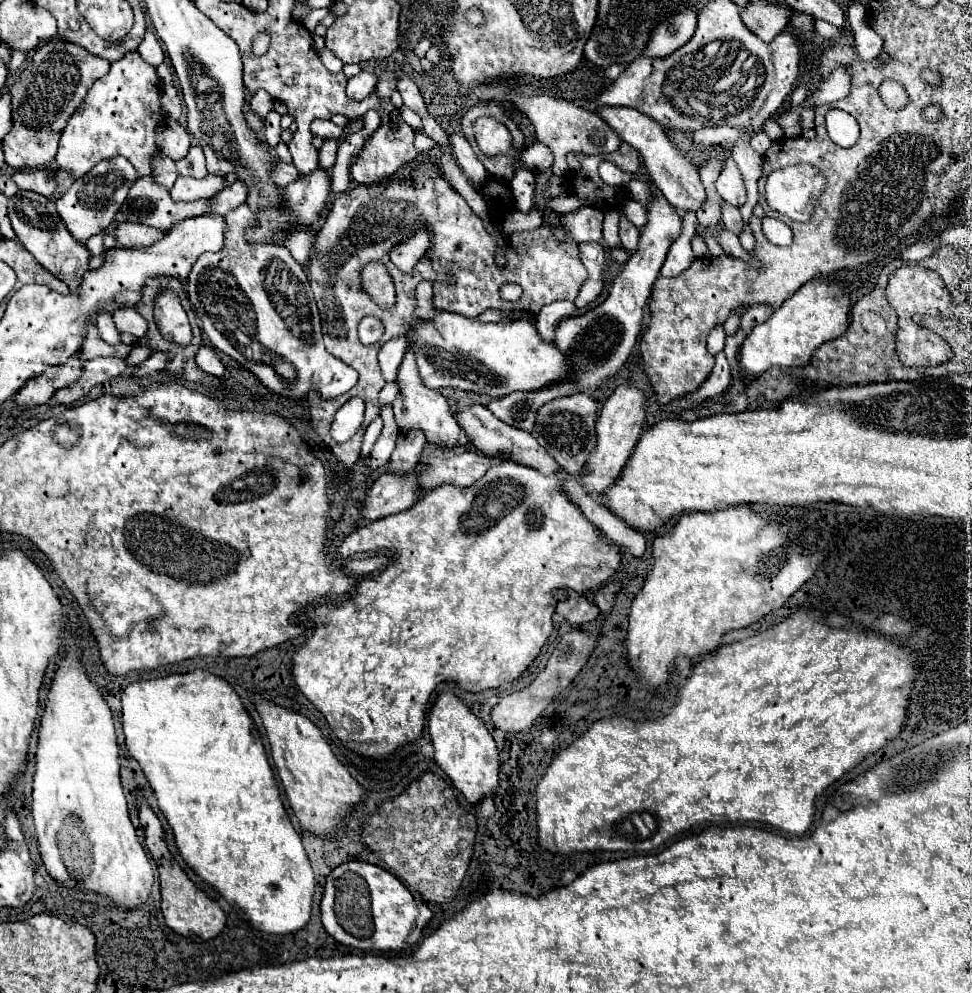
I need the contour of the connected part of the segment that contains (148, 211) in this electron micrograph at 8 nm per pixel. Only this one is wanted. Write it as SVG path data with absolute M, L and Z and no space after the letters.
M145 177L145 179L137 179L121 207L121 211L117 213L117 221L133 221L133 223L143 223L149 227L155 227L163 233L171 231L171 227L183 219L189 217L199 217L211 211L211 201L209 199L197 199L197 201L173 201L169 191L165 187L161 187L159 183L153 181L153 177Z

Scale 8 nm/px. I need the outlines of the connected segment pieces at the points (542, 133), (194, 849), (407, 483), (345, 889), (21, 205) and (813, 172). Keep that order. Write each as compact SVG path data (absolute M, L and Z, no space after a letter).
M539 93L539 95L533 95L533 97L515 95L513 97L513 107L523 111L529 117L529 121L535 127L537 141L545 143L553 151L555 163L553 163L551 171L557 177L565 177L565 165L567 165L565 155L569 151L585 153L585 155L599 155L599 153L613 153L621 145L621 137L595 111L581 109L581 107L573 105L571 101L555 99L555 97L549 97L545 93Z
M191 671L191 673L185 673L185 675L169 675L169 677L159 677L159 679L137 681L137 683L131 683L129 687L125 687L123 697L121 697L121 711L123 711L125 747L131 753L131 757L141 765L143 775L147 777L147 781L153 789L153 795L157 799L157 805L159 805L161 813L165 815L167 823L171 825L175 845L177 845L177 851L183 857L183 861L207 885L211 885L227 903L239 905L239 909L249 915L251 925L257 927L259 931L273 933L273 935L289 935L289 933L303 929L309 923L309 917L311 917L311 901L313 901L313 889L315 889L313 869L311 869L309 859L305 855L301 837L293 829L293 825L291 825L291 821L285 813L279 789L277 789L275 779L273 779L273 771L267 763L263 741L259 741L259 737L253 739L253 721L251 721L249 713L245 711L241 699L237 697L237 693L233 691L233 687L229 687L229 683L223 681L221 677L215 677L213 673L207 673L207 671Z
M419 471L405 477L383 473L367 493L367 499L361 511L363 519L377 521L381 517L407 511L421 495L421 489L417 485L417 475Z
M347 861L335 867L325 881L321 899L321 923L339 943L361 951L401 951L413 947L433 913L427 905L417 903L405 885L389 871L365 863Z
M17 191L17 195L11 197L11 225L13 225L13 231L17 233L17 239L21 241L21 245L47 271L51 271L57 279L65 281L71 291L77 291L83 275L89 269L91 253L83 245L79 245L69 235L69 231L65 231L65 225L61 223L59 215L55 211L55 201L45 199L37 193L31 193L31 191Z
M809 164L787 166L772 172L765 184L766 200L771 209L793 221L807 221L817 197L825 189L825 177Z

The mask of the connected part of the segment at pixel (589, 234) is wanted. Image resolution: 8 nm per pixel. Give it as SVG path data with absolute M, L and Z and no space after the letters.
M581 207L571 213L561 213L559 221L575 243L585 243L585 241L601 243L603 241L603 235L601 235L603 211L595 207Z

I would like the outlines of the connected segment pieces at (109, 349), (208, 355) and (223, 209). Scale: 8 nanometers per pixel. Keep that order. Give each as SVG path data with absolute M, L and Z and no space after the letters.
M91 323L87 325L87 333L85 333L85 343L81 345L79 349L79 355L83 361L87 359L95 359L95 357L117 357L117 359L125 359L129 353L131 353L131 347L129 345L107 345L99 331L97 331L97 323Z
M202 346L197 352L197 365L207 371L209 375L217 375L217 377L223 377L223 363L219 359L219 355L215 353L215 349L210 346Z
M235 181L233 185L229 185L221 193L217 193L215 199L217 199L217 207L213 207L213 213L225 215L233 207L239 207L241 203L245 203L245 199L247 199L247 185L243 181Z

